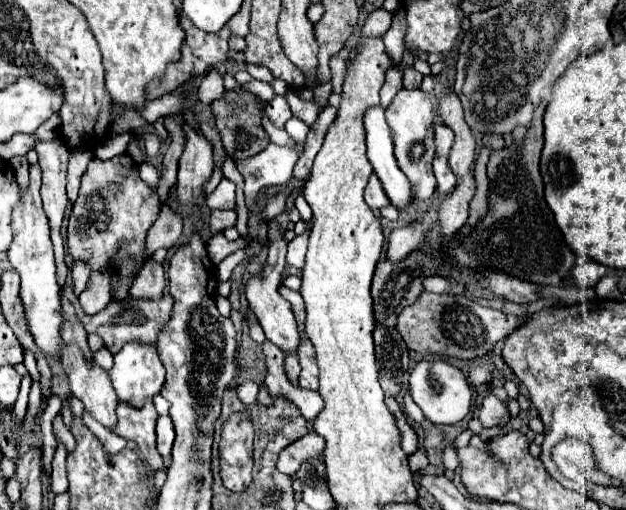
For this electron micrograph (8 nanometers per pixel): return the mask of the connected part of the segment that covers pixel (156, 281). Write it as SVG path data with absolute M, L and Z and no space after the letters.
M149 257L139 275L135 277L129 295L133 297L147 297L147 299L159 299L163 295L163 287L165 287L165 271L163 265L157 263L153 257Z

